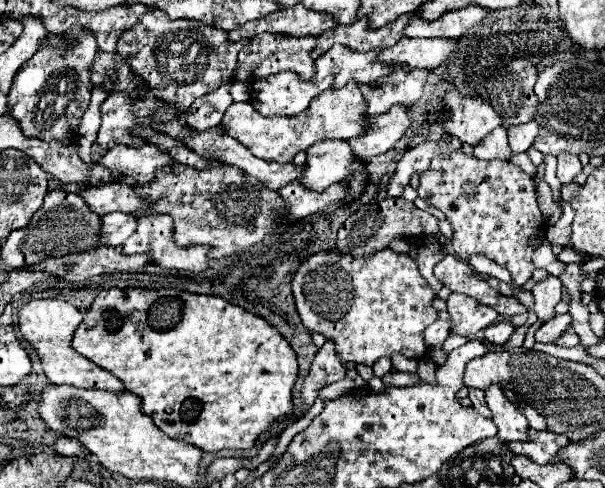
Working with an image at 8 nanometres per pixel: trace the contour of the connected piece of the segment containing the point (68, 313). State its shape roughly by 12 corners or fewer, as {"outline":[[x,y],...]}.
{"outline":[[31,300],[19,332],[51,384],[123,392],[115,376],[71,348],[83,312]]}

